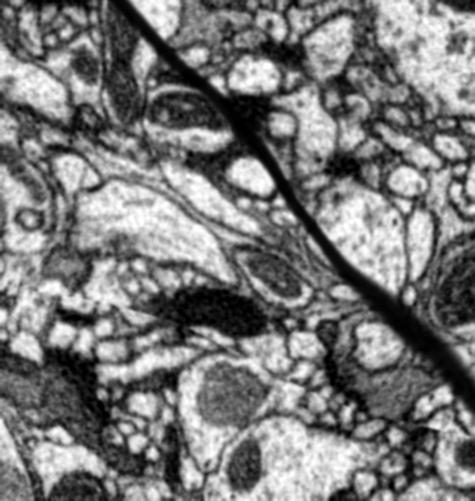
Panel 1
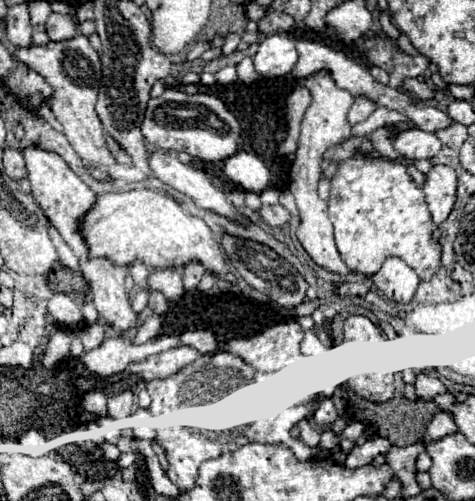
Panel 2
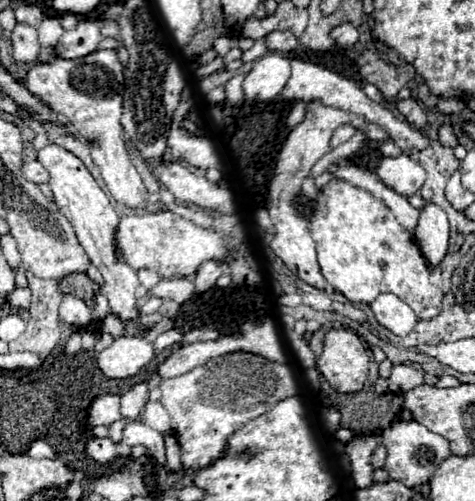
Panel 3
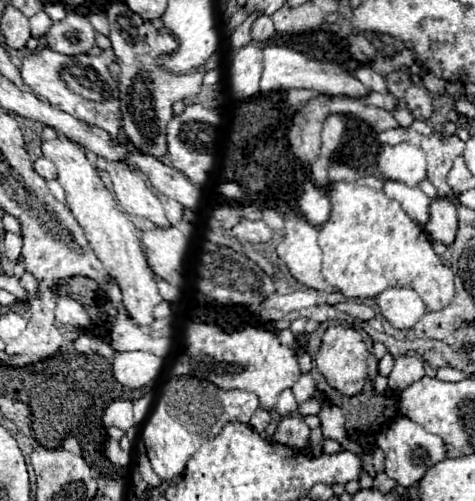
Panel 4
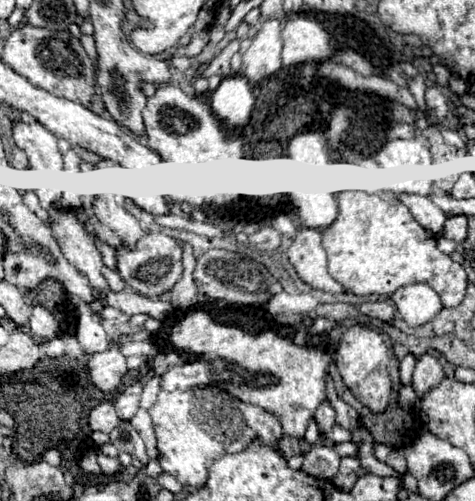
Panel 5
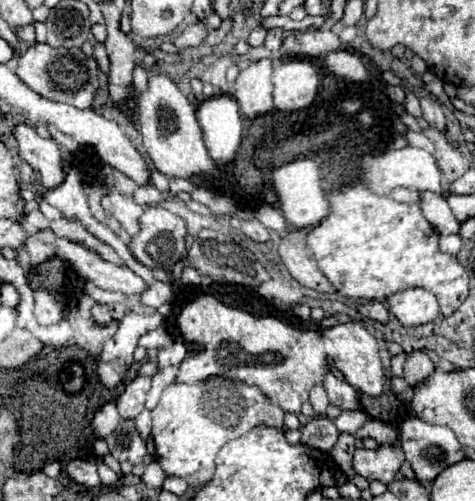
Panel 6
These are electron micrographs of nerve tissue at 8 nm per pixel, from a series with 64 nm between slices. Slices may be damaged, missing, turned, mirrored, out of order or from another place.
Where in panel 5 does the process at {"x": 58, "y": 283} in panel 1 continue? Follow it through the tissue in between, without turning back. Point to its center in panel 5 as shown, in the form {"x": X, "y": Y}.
{"x": 43, "y": 324}

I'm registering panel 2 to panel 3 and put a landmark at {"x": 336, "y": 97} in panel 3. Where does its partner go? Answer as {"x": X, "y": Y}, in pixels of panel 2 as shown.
{"x": 345, "y": 80}

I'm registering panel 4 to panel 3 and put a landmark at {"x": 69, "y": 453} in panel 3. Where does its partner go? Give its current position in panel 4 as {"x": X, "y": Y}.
{"x": 91, "y": 451}

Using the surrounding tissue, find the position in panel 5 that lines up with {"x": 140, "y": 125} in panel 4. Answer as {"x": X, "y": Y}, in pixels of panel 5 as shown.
{"x": 118, "y": 108}

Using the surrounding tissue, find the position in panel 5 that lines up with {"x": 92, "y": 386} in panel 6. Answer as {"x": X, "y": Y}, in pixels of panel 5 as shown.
{"x": 89, "y": 387}

